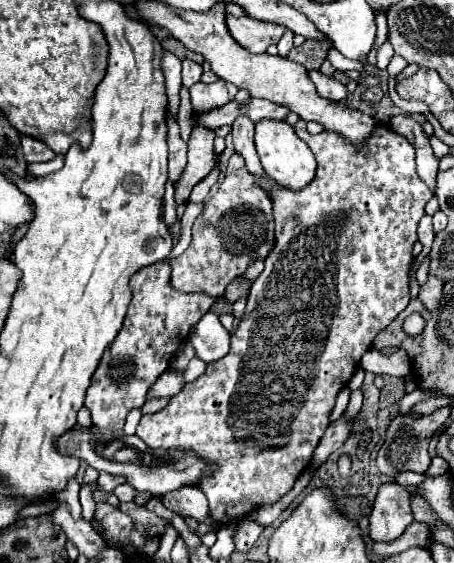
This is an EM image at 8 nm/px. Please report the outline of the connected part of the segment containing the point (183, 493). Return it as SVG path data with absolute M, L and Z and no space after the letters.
M185 485L183 489L175 489L175 491L167 493L167 507L171 511L179 513L181 517L193 517L197 521L205 521L205 523L217 527L207 515L205 495L199 489L195 489L193 485Z

